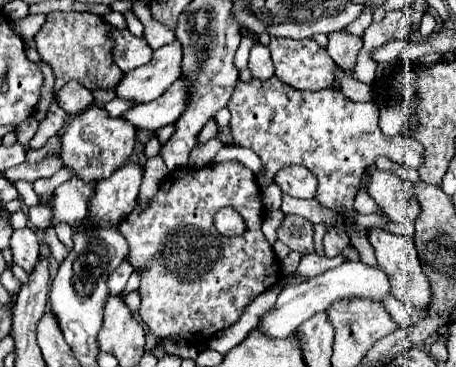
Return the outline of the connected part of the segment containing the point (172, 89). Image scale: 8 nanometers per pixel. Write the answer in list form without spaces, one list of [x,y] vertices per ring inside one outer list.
[[[177,80],[157,100],[129,108],[123,114],[123,118],[131,122],[135,128],[151,130],[151,132],[155,132],[161,126],[173,124],[179,118],[179,114],[185,110],[185,102],[189,98],[189,92],[185,90],[187,90],[185,82]]]

